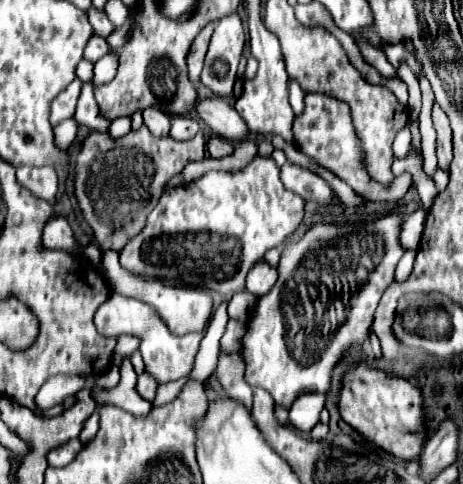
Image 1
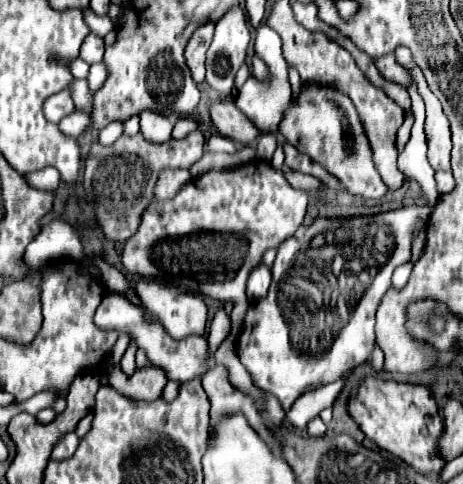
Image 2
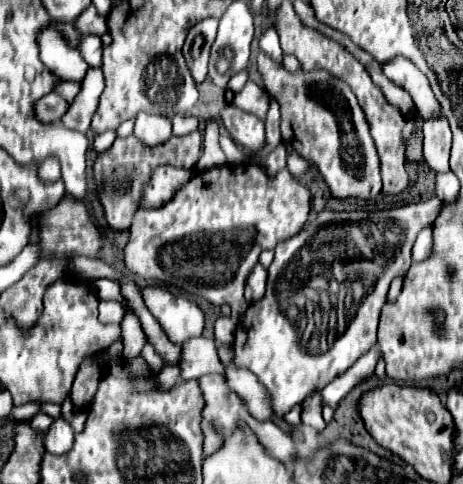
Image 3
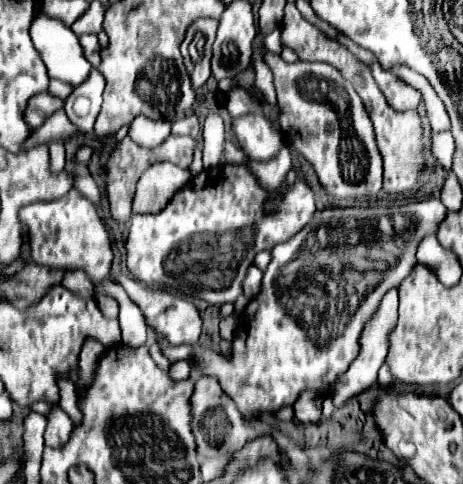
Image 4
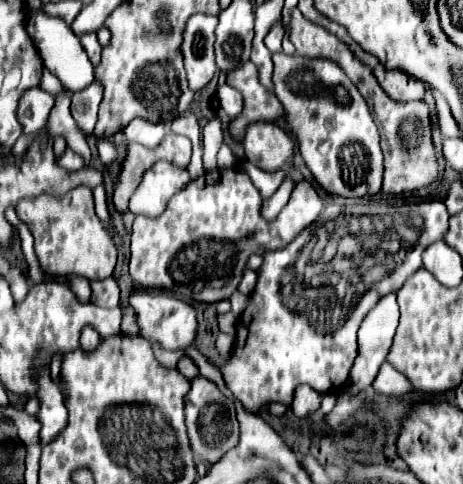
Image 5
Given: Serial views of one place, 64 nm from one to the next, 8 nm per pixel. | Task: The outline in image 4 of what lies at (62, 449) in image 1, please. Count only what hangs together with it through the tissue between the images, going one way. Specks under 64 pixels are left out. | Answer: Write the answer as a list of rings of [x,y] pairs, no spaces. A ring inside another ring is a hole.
[[[54,404],[52,412],[48,414],[48,426],[46,426],[46,432],[44,432],[46,446],[62,448],[68,442],[70,432],[72,432],[72,422],[70,422],[68,414],[64,414],[58,404]]]

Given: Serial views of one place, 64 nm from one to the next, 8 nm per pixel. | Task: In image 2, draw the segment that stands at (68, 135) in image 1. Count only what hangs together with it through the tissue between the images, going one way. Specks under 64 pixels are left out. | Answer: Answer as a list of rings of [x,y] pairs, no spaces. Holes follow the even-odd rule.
[[[74,110],[72,116],[66,116],[64,120],[60,120],[58,128],[60,128],[60,132],[62,132],[64,136],[76,138],[76,136],[80,136],[80,134],[86,130],[88,124],[90,124],[90,118],[88,118],[86,114],[82,114],[80,110]]]

